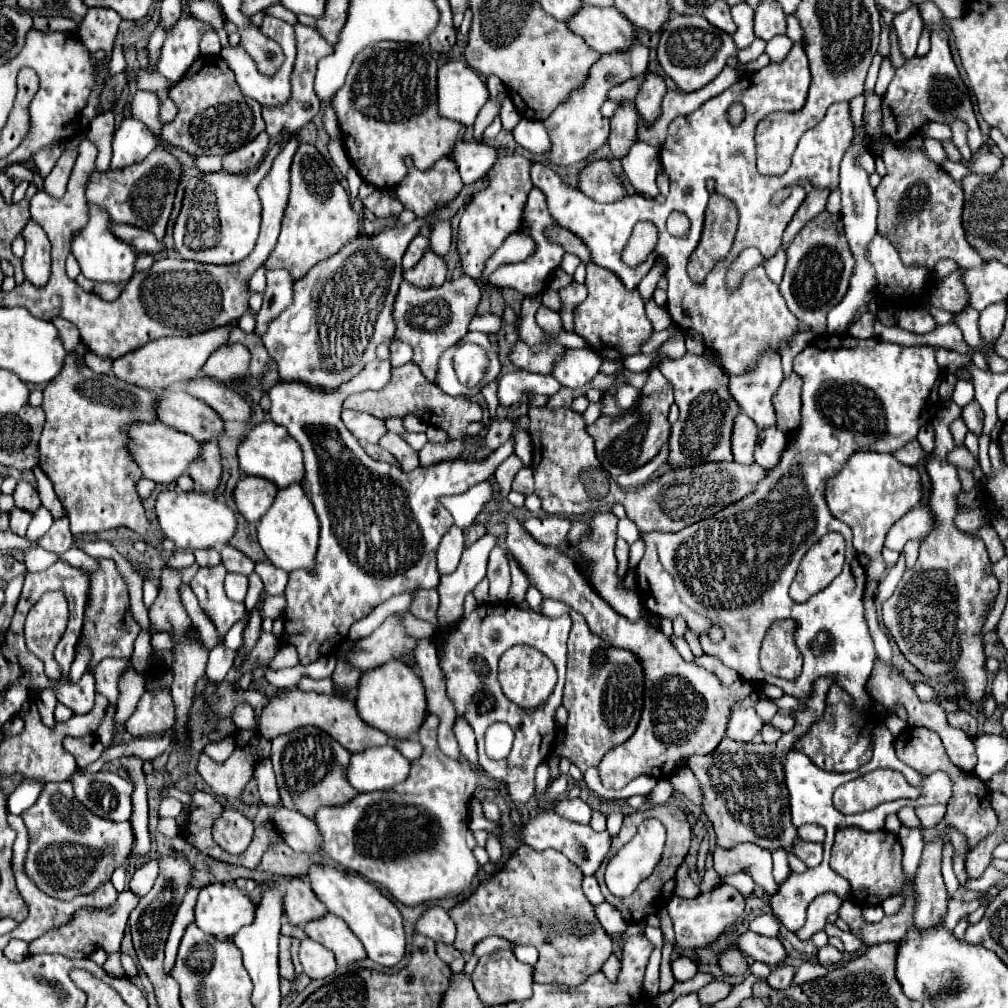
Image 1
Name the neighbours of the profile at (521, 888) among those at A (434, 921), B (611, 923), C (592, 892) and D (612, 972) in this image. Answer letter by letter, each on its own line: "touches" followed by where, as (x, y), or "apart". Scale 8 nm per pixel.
A: touches (455, 926)
B: touches (600, 922)
C: touches (584, 894)
D: touches (605, 961)

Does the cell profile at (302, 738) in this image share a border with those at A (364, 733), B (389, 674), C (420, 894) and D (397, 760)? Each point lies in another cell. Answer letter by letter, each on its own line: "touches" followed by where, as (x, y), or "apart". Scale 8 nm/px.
A: touches (320, 729)
B: apart
C: touches (332, 804)
D: touches (346, 775)

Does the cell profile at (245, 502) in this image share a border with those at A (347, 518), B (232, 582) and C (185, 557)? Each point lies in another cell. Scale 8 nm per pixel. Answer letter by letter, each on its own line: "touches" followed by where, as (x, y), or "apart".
A: apart
B: apart
C: apart

